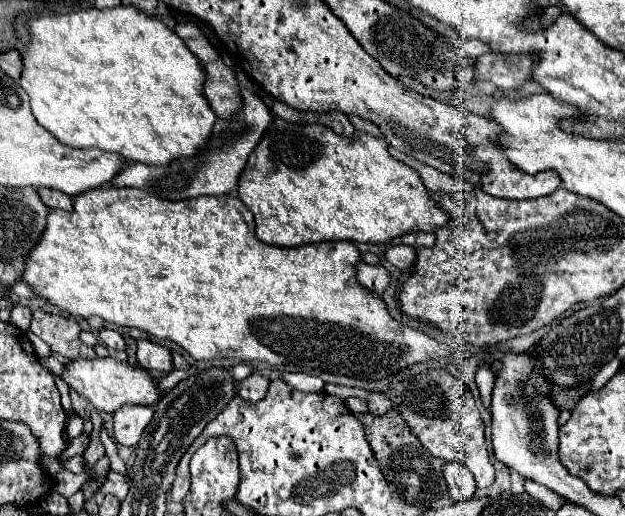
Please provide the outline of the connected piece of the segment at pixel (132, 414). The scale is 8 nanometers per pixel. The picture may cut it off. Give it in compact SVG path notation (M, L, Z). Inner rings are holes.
M123 405L113 413L113 437L125 447L137 447L141 433L153 419L153 407L149 405Z

